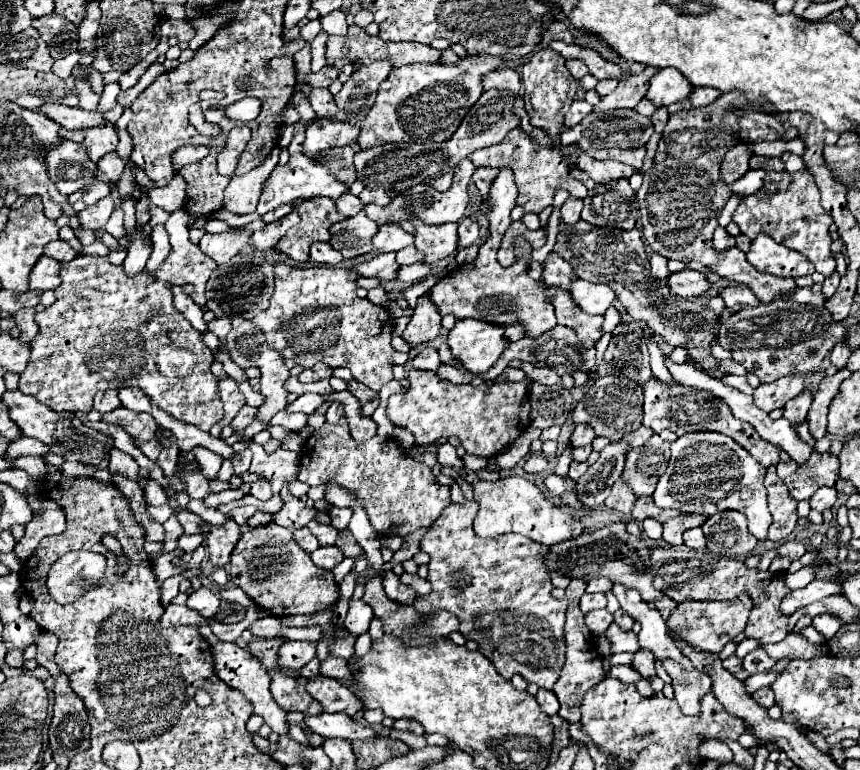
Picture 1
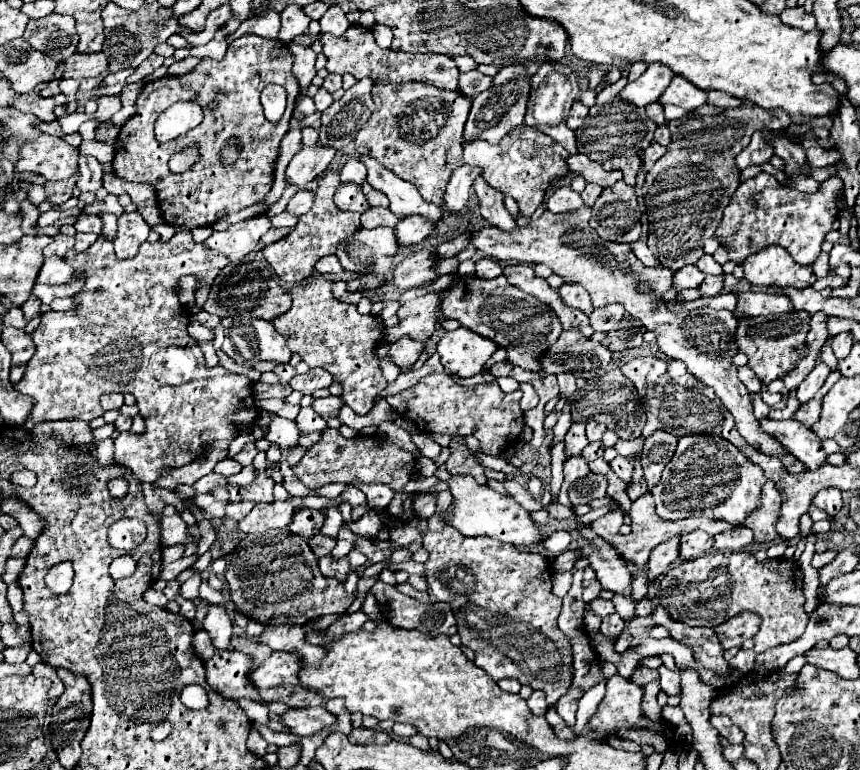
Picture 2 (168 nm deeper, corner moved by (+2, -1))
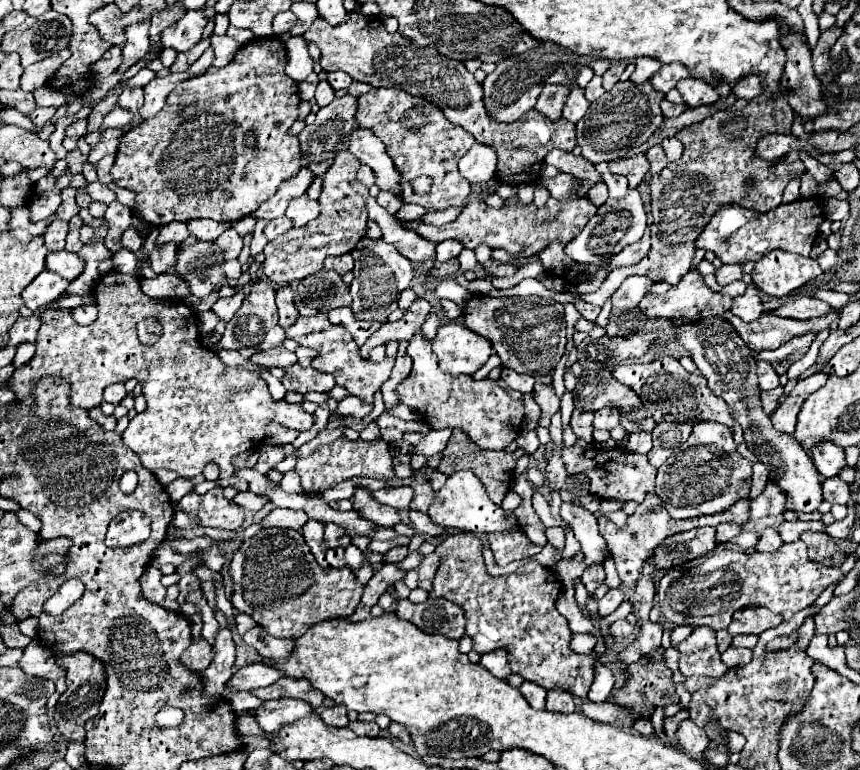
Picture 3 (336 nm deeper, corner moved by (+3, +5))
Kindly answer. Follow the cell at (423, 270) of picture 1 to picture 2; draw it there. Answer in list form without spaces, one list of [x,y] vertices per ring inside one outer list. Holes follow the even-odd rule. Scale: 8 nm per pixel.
[[[454,257],[452,259],[438,259],[434,265],[434,271],[438,275],[448,275],[448,273],[456,271],[456,267],[458,267],[458,259],[454,259]]]

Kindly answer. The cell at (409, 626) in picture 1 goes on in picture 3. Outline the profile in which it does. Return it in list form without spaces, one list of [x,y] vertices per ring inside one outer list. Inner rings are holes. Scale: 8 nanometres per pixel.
[[[429,597],[423,603],[411,603],[409,599],[397,601],[397,617],[411,621],[421,631],[437,633],[447,639],[461,639],[465,635],[465,613],[457,603]]]

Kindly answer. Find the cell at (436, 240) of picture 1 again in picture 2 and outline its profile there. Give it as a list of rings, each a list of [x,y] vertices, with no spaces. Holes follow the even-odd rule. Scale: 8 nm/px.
[[[362,155],[360,161],[368,169],[366,181],[390,199],[390,211],[394,215],[420,215],[434,223],[440,221],[440,217],[442,217],[440,207],[424,201],[414,185],[400,179],[398,175],[394,175],[390,169],[386,169],[382,163],[378,163],[376,159],[372,159],[368,155]]]

